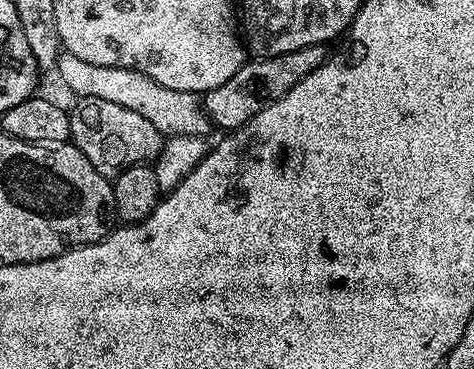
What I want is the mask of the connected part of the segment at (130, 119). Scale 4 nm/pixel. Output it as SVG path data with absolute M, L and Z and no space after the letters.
M79 98L70 111L70 139L80 149L80 153L84 153L84 157L96 165L99 173L107 177L117 176L118 172L134 167L137 163L157 160L162 154L164 142L162 132L156 129L156 125L152 125L152 121L148 121L148 117L140 117L136 109L124 109L124 105L115 105L112 101L84 98Z

